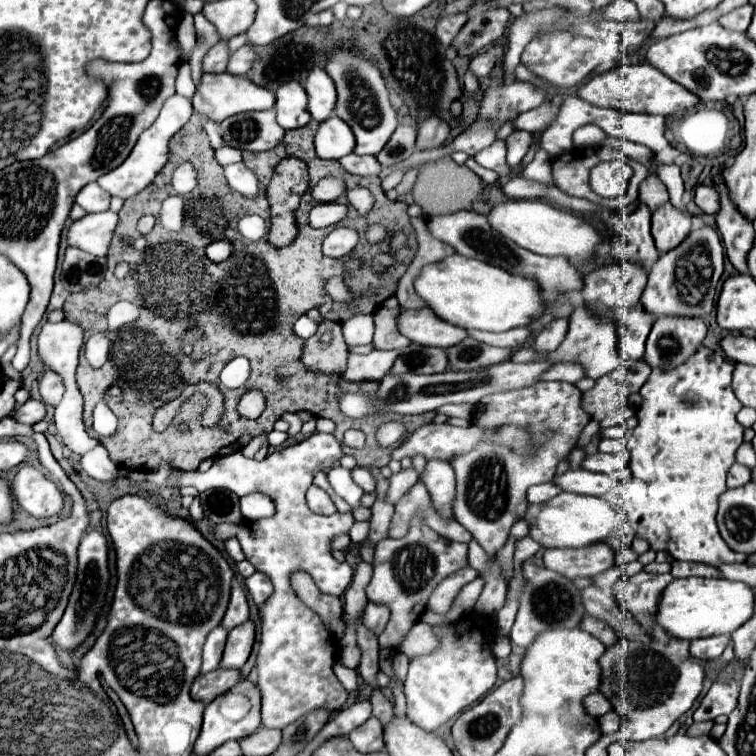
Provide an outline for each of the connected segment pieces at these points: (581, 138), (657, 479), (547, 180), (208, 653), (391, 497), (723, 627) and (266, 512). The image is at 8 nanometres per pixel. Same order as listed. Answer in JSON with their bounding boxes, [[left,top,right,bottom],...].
[[573,124,607,148],[597,345,747,567],[521,145,553,185],[201,627,227,673],[385,469,419,505],[657,577,755,641],[241,493,275,519]]

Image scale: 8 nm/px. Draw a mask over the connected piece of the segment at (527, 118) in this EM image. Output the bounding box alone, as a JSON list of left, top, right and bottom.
[513,103,559,133]

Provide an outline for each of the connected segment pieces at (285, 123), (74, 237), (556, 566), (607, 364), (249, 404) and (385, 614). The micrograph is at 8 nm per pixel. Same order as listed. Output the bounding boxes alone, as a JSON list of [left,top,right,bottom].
[[275,81,311,129],[67,211,117,255],[543,543,615,579],[543,305,623,379],[237,389,265,419],[363,603,389,637]]

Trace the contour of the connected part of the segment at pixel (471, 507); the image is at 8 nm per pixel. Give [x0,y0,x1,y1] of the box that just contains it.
[453,381,589,555]

